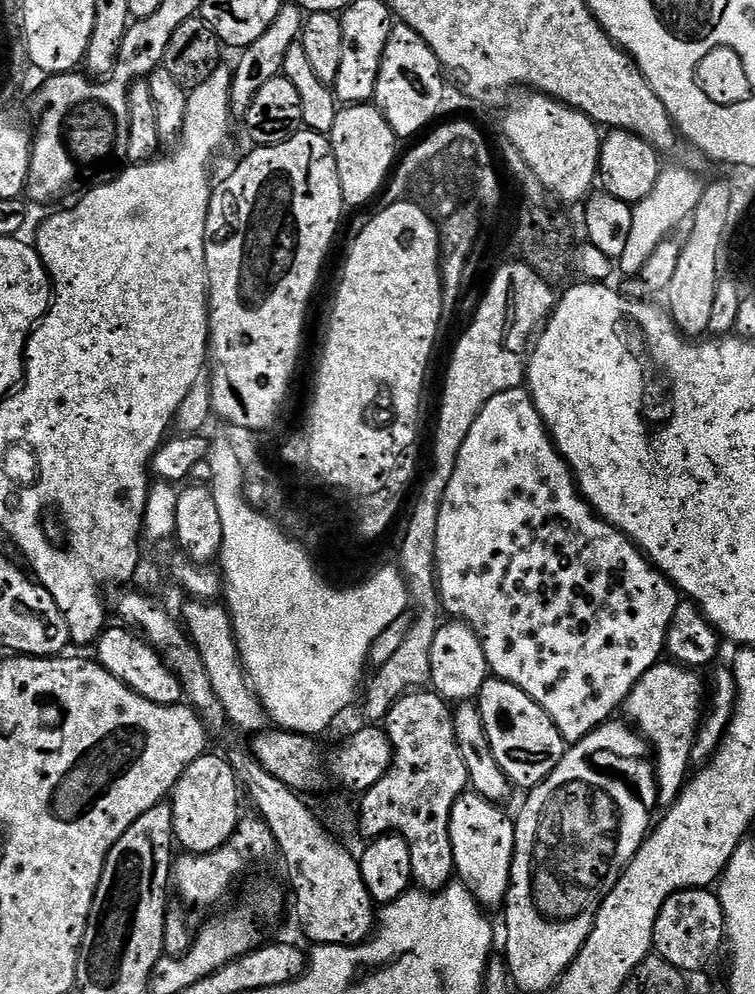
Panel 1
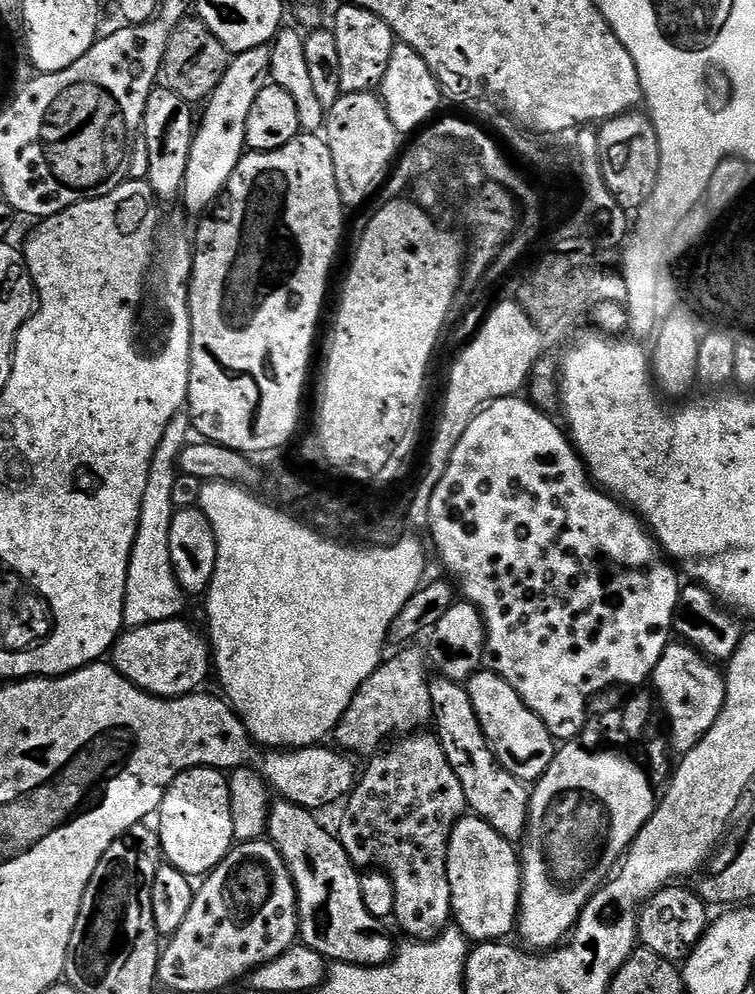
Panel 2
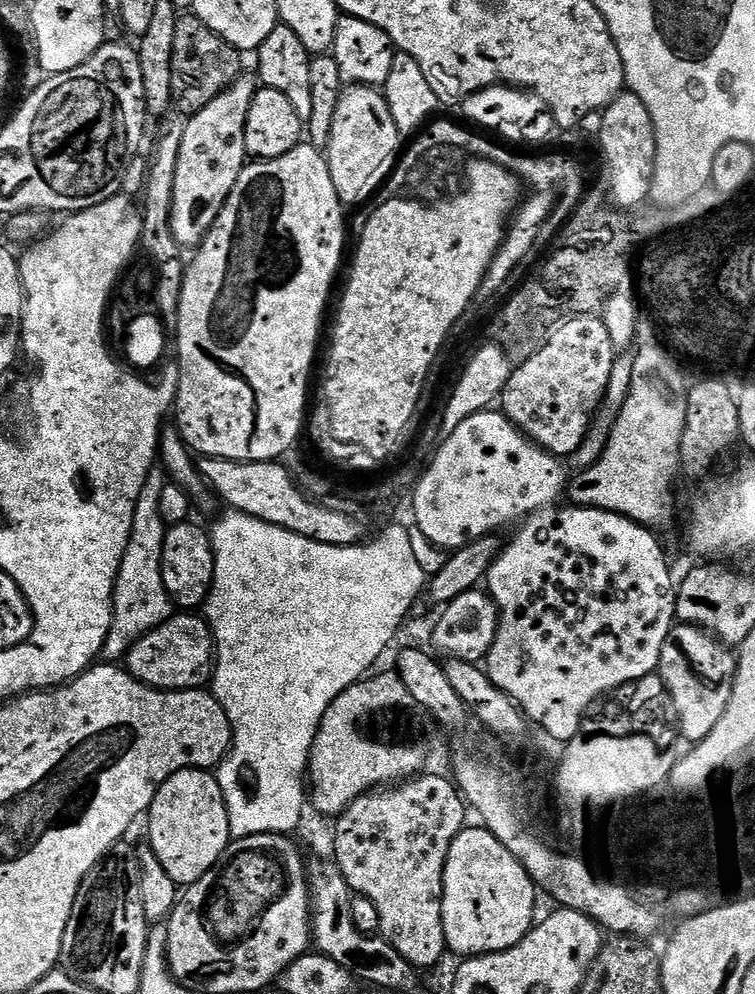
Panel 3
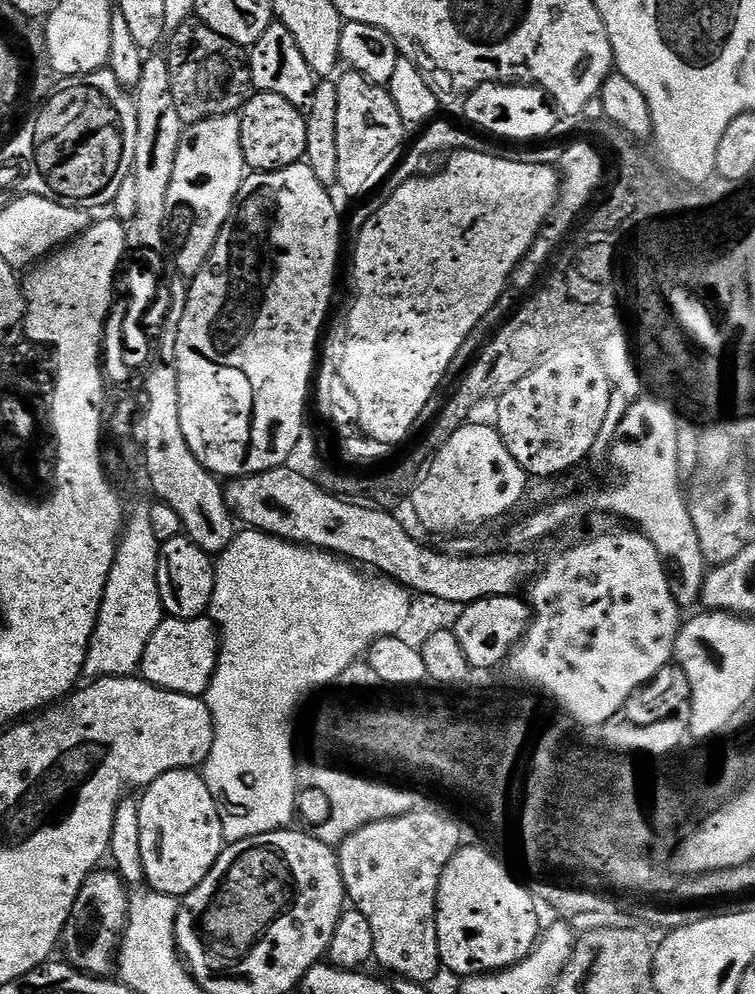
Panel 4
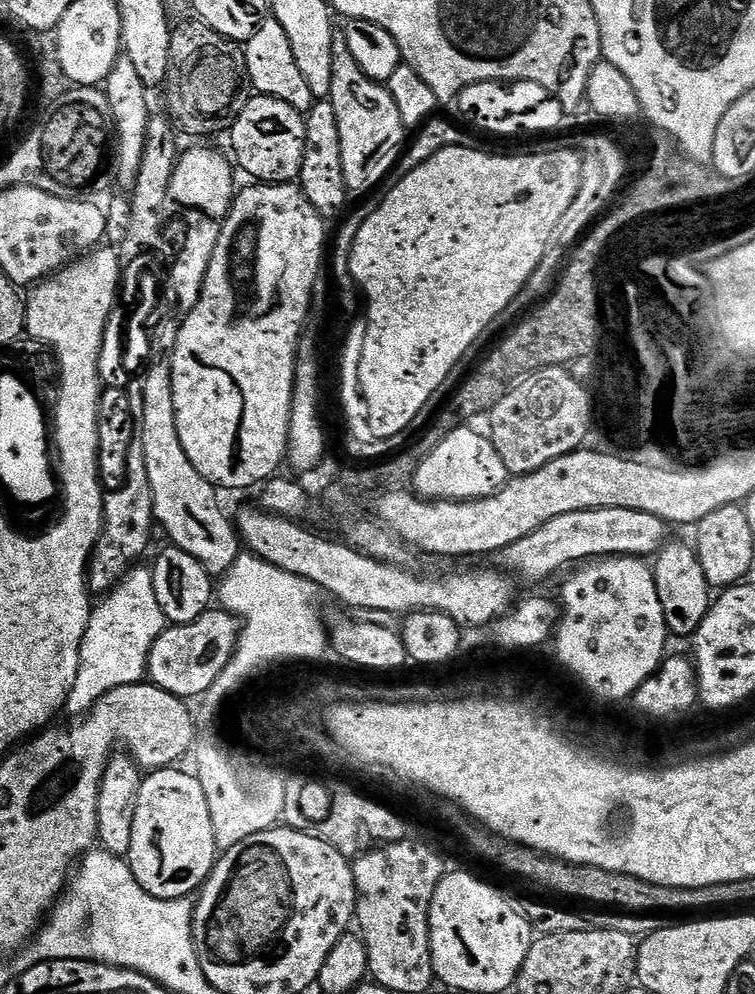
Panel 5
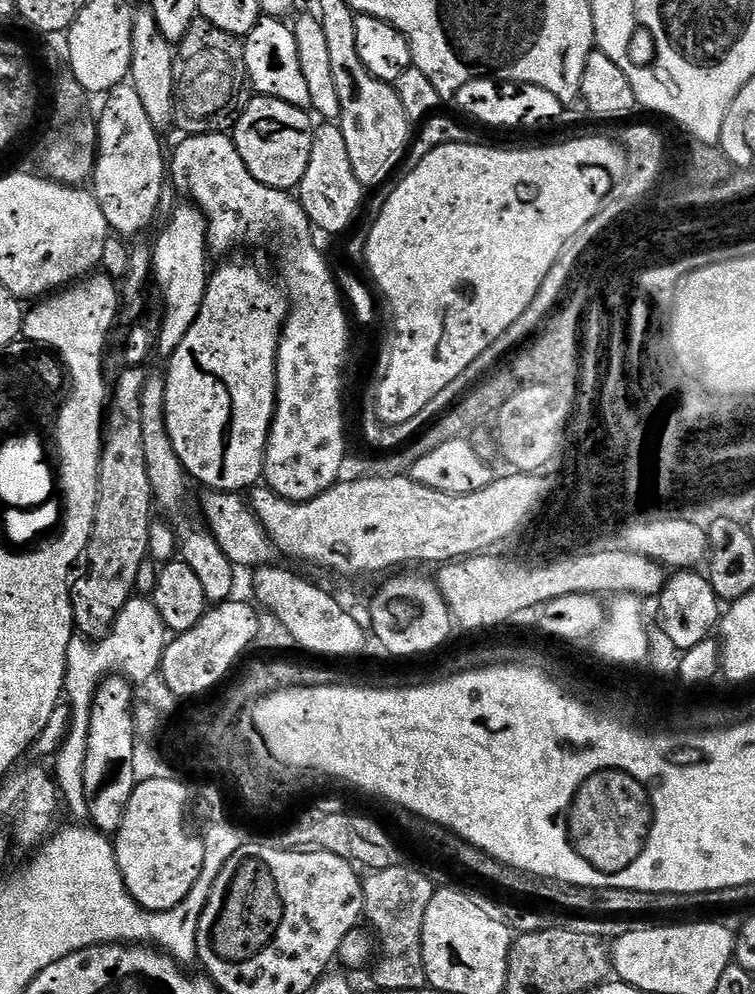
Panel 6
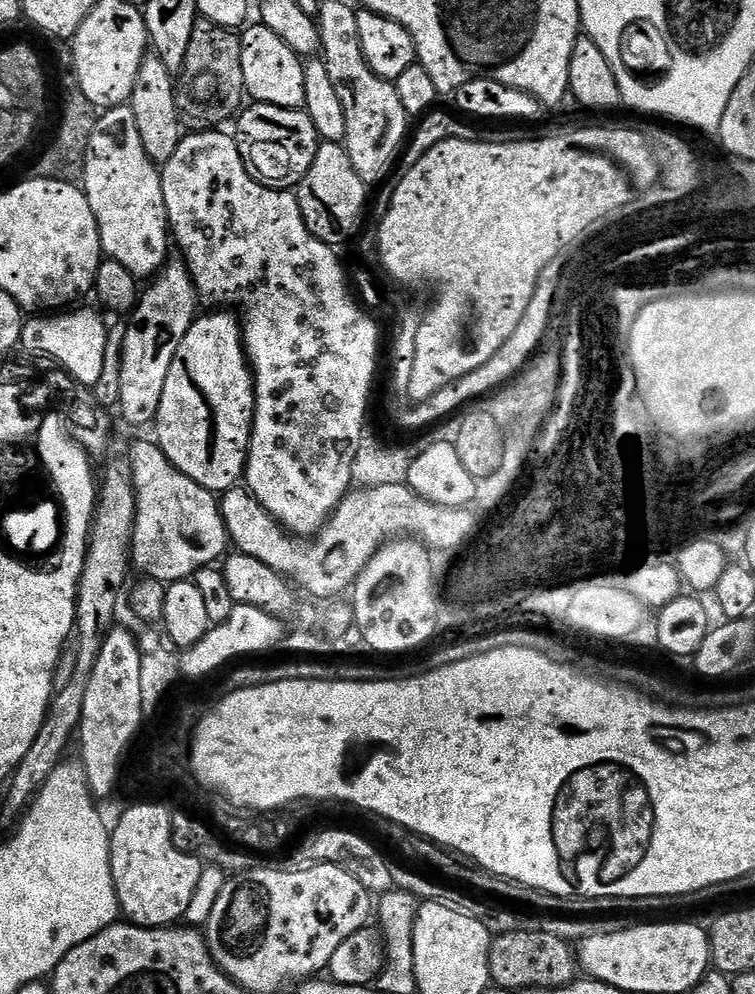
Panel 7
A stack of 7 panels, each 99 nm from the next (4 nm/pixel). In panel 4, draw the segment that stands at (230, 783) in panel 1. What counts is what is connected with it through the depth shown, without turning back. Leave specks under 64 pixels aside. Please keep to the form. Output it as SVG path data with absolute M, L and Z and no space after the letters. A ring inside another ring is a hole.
M175 768L166 774L162 774L162 778L158 778L152 784L147 785L147 787L143 789L143 792L144 796L141 795L139 797L140 813L138 814L138 822L140 823L140 833L142 834L142 864L144 866L144 878L147 887L153 892L161 892L167 896L174 896L177 898L189 896L189 894L204 881L206 874L210 874L214 862L224 853L226 847L224 831L222 830L222 818L218 814L216 799L210 794L210 786L206 786L203 775L201 775L199 771L186 768Z

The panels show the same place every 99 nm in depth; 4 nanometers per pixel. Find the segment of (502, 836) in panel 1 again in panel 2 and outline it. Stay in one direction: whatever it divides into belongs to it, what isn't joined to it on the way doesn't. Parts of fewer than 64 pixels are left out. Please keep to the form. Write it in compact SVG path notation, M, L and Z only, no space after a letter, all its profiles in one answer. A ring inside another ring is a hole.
M465 814L454 826L448 847L448 881L452 899L452 920L469 941L500 942L513 935L520 910L520 857L513 841L502 838L494 826L475 814Z

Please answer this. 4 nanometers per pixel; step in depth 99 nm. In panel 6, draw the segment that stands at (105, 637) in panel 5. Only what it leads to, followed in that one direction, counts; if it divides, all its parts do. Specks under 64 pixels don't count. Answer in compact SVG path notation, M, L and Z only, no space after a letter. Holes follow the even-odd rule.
M134 596L118 614L111 634L100 641L87 640L73 635L67 647L66 678L64 696L70 702L70 732L56 756L52 773L57 791L68 808L69 820L73 825L86 826L91 823L89 799L85 792L86 750L89 744L90 718L96 692L106 677L123 675L134 684L146 683L159 673L161 660L167 648L168 631L164 619L147 597Z

